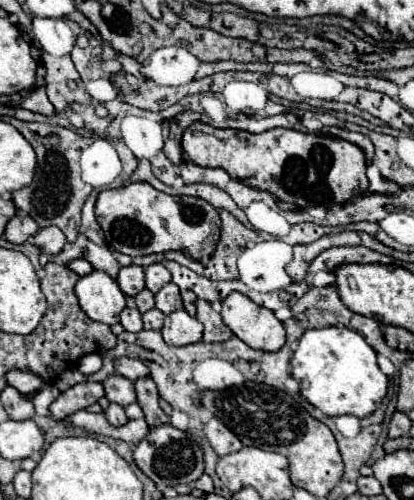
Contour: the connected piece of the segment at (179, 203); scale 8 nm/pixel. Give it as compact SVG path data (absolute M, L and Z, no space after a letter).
M132 182L122 188L100 192L96 200L96 220L104 230L108 246L128 256L178 250L200 260L204 246L214 246L220 236L220 218L212 204L192 196L168 196L146 182Z

